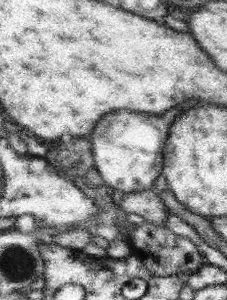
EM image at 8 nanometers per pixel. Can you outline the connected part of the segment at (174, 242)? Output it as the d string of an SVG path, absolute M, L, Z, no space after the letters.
M147 222L145 225L130 227L130 236L128 237L131 254L135 255L157 277L168 277L176 275L177 277L187 278L196 273L203 267L202 254L198 247L188 239L175 235L167 228L162 228Z

